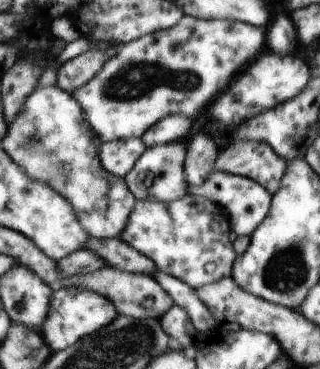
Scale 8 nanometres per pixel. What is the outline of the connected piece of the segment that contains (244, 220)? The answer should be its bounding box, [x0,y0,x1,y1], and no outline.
[189,171,272,236]

